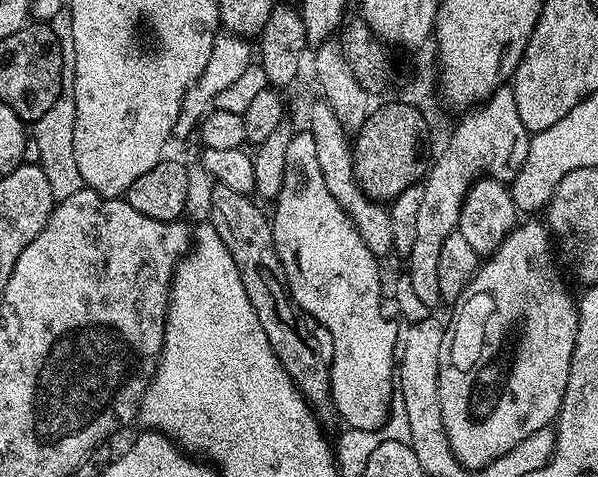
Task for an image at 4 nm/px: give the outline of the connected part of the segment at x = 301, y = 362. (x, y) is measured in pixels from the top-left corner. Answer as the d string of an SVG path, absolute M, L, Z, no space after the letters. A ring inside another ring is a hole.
M221 185L213 189L215 191L210 195L209 222L216 233L220 233L220 241L224 241L228 253L232 253L236 269L240 269L240 281L244 281L248 301L252 301L252 309L256 309L256 317L260 317L260 325L268 336L268 343L272 345L280 365L298 386L298 392L306 398L311 408L318 413L326 410L329 412L332 407L330 370L334 356L332 333L328 333L321 321L309 315L291 297L280 253L276 253L271 216L267 212L265 215L253 203L250 195L241 195L236 193L236 189Z

